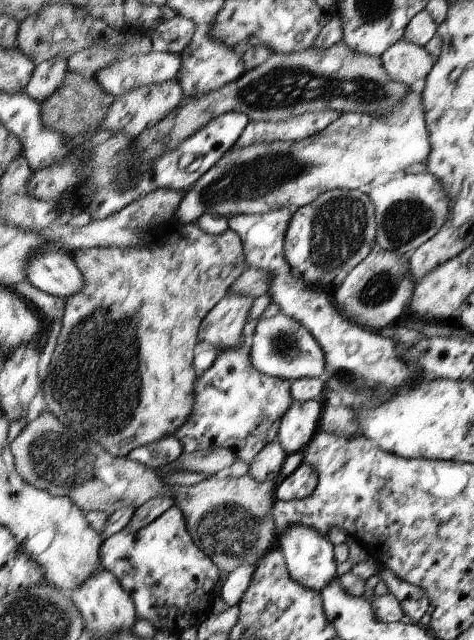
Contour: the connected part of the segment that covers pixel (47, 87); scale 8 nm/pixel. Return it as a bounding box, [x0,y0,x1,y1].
[23,59,69,104]

